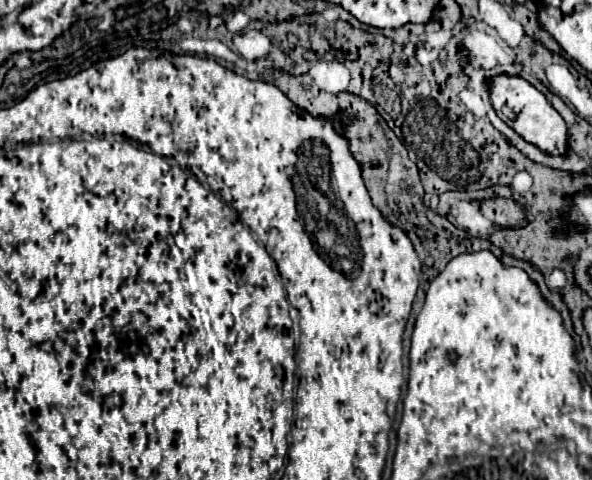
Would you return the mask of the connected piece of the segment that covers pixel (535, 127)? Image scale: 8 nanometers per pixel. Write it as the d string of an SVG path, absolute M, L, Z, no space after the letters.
M498 76L492 78L492 104L494 110L502 110L504 106L508 106L510 110L514 110L518 114L516 120L506 120L506 124L516 130L526 142L538 146L542 152L550 154L550 156L566 156L568 154L568 126L564 122L564 118L550 106L550 102L546 100L546 96L542 92L538 92L532 84L528 84L524 78L520 76Z

